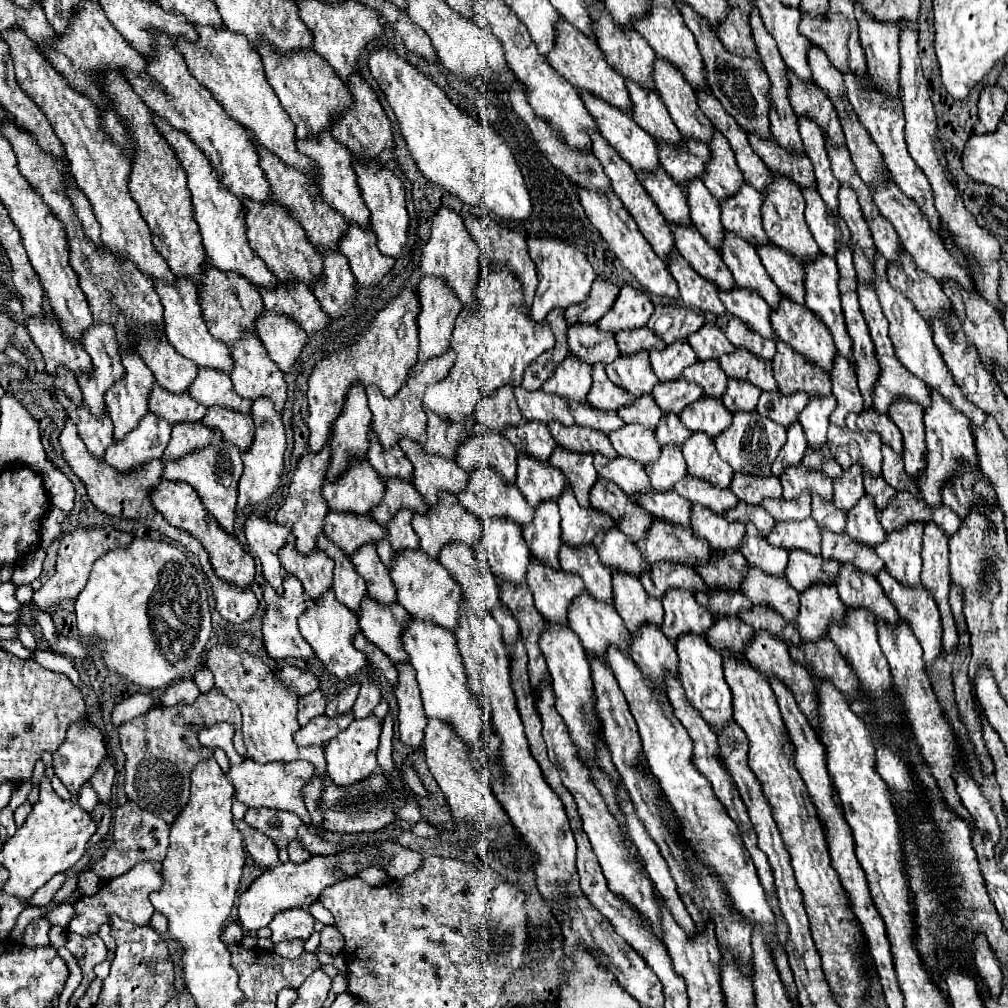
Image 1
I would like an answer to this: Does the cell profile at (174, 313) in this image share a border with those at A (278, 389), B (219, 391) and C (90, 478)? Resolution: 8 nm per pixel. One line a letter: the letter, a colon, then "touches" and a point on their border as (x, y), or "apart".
A: touches (231, 358)
B: touches (214, 368)
C: apart

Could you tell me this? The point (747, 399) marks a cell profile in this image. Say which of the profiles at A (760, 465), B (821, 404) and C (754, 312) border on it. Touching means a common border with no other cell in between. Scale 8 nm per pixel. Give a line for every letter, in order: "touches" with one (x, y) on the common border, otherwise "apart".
A: touches (744, 410)
B: apart
C: apart

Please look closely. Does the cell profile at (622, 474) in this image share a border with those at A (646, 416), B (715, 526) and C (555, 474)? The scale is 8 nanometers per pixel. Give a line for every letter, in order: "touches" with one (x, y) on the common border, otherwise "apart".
A: apart
B: apart
C: apart

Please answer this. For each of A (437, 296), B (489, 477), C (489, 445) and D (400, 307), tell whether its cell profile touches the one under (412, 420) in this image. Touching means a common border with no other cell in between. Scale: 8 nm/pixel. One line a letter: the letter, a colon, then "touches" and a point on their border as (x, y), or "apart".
A: touches (434, 356)
B: apart
C: apart
D: touches (398, 388)

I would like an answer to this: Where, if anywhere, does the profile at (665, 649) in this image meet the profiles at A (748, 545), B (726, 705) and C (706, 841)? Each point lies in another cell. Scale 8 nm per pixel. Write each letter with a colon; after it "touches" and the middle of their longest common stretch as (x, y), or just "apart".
A: apart
B: touches (677, 658)
C: touches (645, 674)

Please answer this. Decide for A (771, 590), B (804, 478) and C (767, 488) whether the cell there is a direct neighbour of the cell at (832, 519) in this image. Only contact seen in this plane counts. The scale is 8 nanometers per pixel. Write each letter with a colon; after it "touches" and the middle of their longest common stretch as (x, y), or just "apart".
A: apart
B: touches (821, 496)
C: apart

